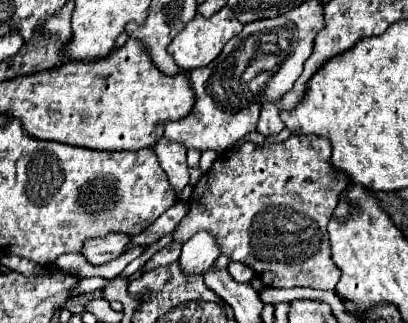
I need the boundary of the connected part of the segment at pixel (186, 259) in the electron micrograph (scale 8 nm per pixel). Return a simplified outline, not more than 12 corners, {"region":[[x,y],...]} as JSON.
{"region":[[209,231],[183,243],[181,267],[187,275],[205,273],[221,255]]}

